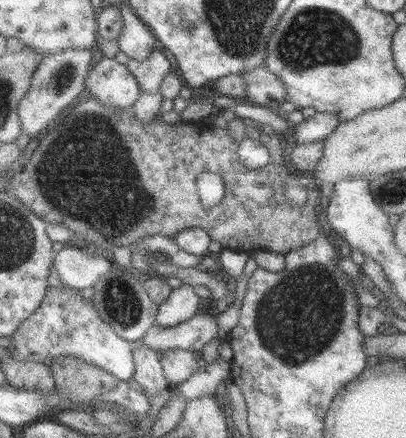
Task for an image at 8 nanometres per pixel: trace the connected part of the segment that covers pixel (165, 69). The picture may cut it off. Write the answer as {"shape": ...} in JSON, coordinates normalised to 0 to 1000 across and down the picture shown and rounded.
{"shape":[[[382,112],[360,139],[323,137],[300,116],[291,116],[283,132],[328,164],[352,212],[394,208],[399,189],[424,162],[424,139]]]}

